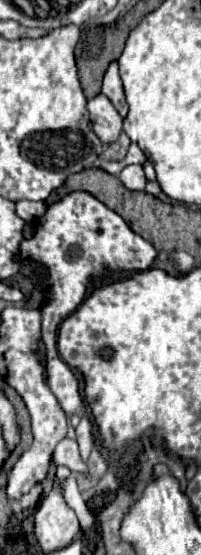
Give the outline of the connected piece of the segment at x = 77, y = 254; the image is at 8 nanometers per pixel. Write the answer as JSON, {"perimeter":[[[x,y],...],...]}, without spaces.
{"perimeter":[[[72,191],[46,209],[46,213],[38,219],[36,233],[20,243],[16,259],[34,259],[48,267],[50,293],[48,301],[42,307],[42,341],[46,343],[48,387],[56,395],[64,413],[70,417],[72,413],[80,413],[84,405],[78,393],[78,379],[58,355],[56,347],[58,325],[72,311],[78,309],[94,281],[100,281],[106,269],[112,271],[150,269],[156,259],[156,249],[138,233],[134,233],[116,211],[106,207],[94,195],[86,191]]]}

